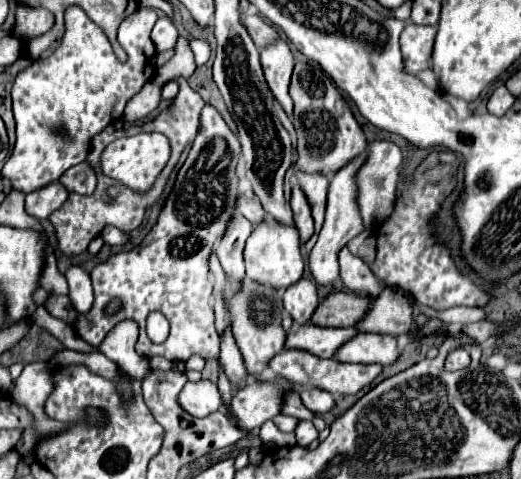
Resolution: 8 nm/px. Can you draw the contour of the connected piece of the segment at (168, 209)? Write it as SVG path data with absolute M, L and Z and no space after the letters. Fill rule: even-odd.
M205 106L201 110L201 116L199 116L199 132L193 140L193 146L191 146L183 166L177 172L173 190L167 196L167 200L165 200L165 204L157 216L155 226L149 230L149 234L143 238L143 242L137 248L133 248L129 252L117 252L117 254L109 256L105 262L99 262L91 268L89 276L93 280L95 302L93 302L89 312L77 314L77 320L75 320L75 330L85 342L89 342L91 346L97 348L103 342L103 338L107 336L107 330L113 330L123 320L135 320L139 324L139 340L137 340L135 348L141 356L149 356L149 358L151 356L163 356L171 362L187 360L193 354L199 354L205 360L219 356L219 334L215 330L213 306L209 304L211 294L213 294L213 286L207 278L207 258L213 250L215 240L219 236L223 236L227 222L231 220L231 216L235 212L235 200L237 200L235 168L237 168L239 150L241 150L239 140L227 128L221 114L213 106ZM113 298L121 298L125 306L115 316L105 316L103 310L105 310L107 302ZM151 312L161 312L171 324L169 338L163 344L153 344L145 334L145 320Z

